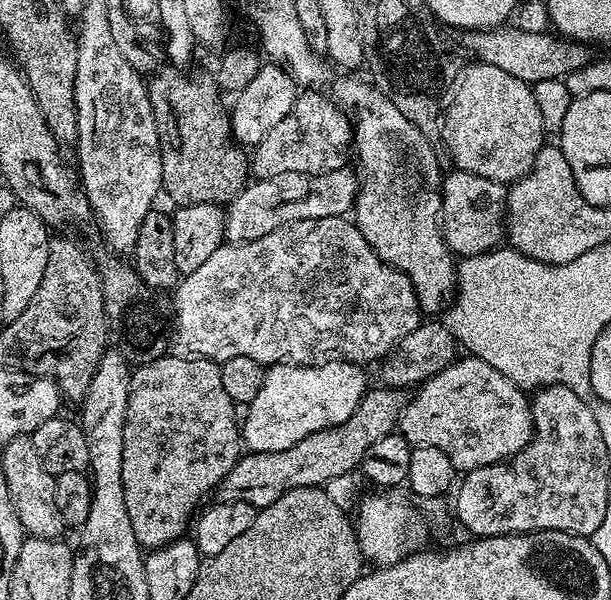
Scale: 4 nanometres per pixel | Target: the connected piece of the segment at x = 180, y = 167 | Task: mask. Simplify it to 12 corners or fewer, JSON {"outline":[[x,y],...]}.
{"outline":[[215,76],[147,82],[177,208],[222,207],[249,184]]}

